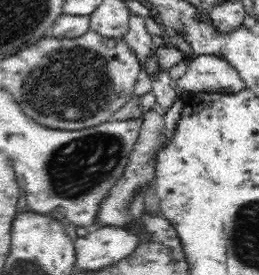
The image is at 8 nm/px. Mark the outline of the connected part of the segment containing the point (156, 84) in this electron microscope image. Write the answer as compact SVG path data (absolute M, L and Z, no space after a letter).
M152 48L152 52L150 52L150 56L146 58L143 68L152 80L151 91L152 94L155 94L157 108L163 111L164 109L168 109L169 106L172 106L172 102L174 102L178 96L176 89L174 89L175 80L170 76L168 70L159 66L155 54L157 49L158 48Z

